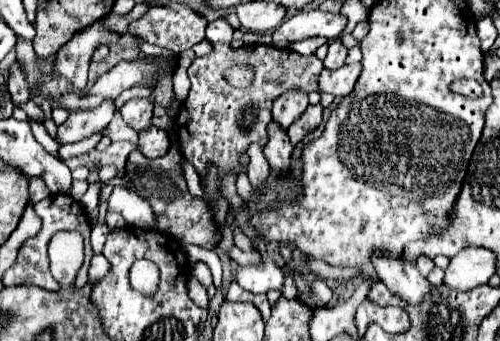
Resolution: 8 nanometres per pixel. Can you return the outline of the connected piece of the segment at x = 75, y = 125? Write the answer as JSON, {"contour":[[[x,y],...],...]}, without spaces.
{"contour":[[[114,100],[102,102],[102,106],[96,106],[94,110],[72,110],[68,120],[58,126],[58,140],[60,144],[72,144],[80,142],[94,132],[100,132],[106,128],[116,112]]]}

